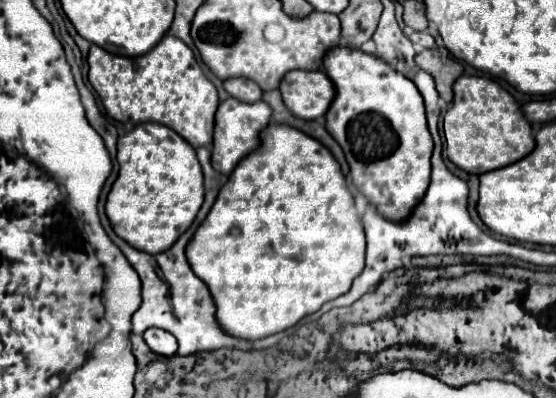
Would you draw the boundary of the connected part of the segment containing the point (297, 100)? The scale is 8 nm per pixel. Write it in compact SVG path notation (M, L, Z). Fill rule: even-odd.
M290 71L280 83L280 91L288 111L306 121L324 117L336 95L334 83L324 71Z

